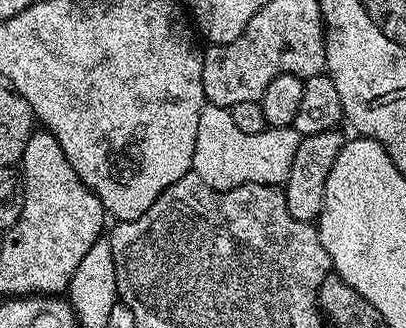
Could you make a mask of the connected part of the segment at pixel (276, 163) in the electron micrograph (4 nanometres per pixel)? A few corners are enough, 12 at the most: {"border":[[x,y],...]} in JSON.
{"border":[[199,112],[192,173],[212,190],[280,187],[303,135]]}

